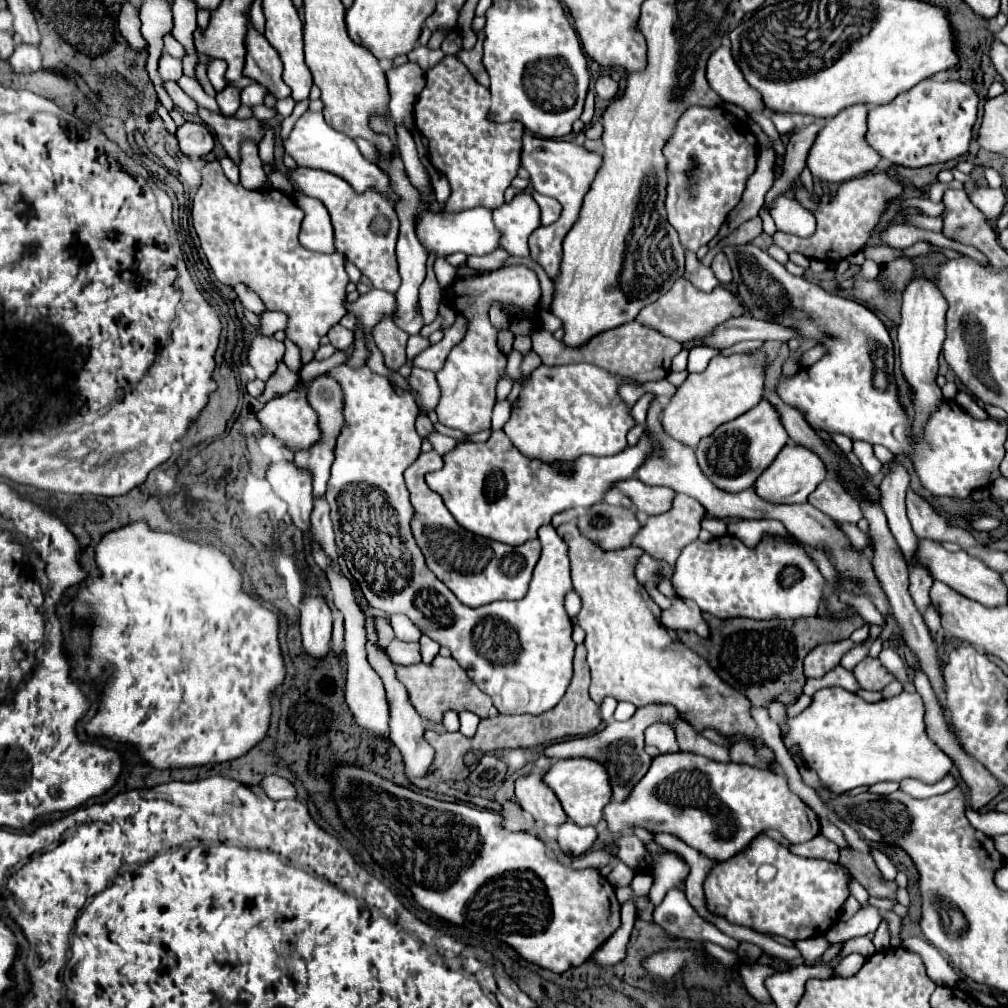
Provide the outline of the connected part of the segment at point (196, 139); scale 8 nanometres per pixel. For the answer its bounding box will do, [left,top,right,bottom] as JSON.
[175,122,213,156]

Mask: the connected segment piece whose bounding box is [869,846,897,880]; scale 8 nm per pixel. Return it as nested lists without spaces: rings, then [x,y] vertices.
[[[871,846],[871,850],[869,850],[869,854],[871,854],[873,860],[877,862],[877,866],[879,866],[883,878],[887,878],[887,880],[895,880],[895,876],[897,876],[897,866],[895,866],[895,864],[893,864],[881,850],[877,850],[877,848],[873,848],[873,846]]]

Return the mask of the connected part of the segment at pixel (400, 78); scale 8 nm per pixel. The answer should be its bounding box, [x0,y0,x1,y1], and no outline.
[387,62,425,135]

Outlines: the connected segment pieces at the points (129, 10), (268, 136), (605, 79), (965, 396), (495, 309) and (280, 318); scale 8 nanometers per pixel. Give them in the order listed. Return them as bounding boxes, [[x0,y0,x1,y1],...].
[[117,2,147,52],[259,122,275,166],[595,76,619,100],[957,390,989,420],[489,304,511,330],[259,312,287,334]]

